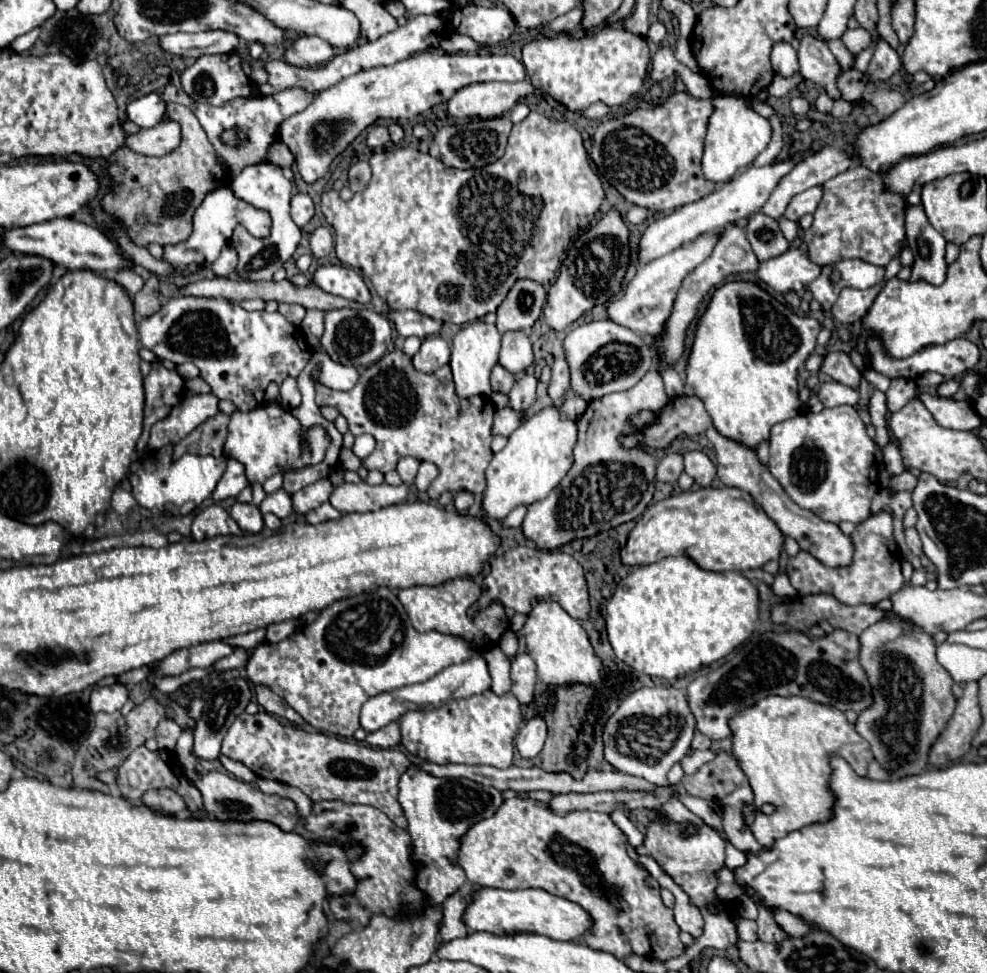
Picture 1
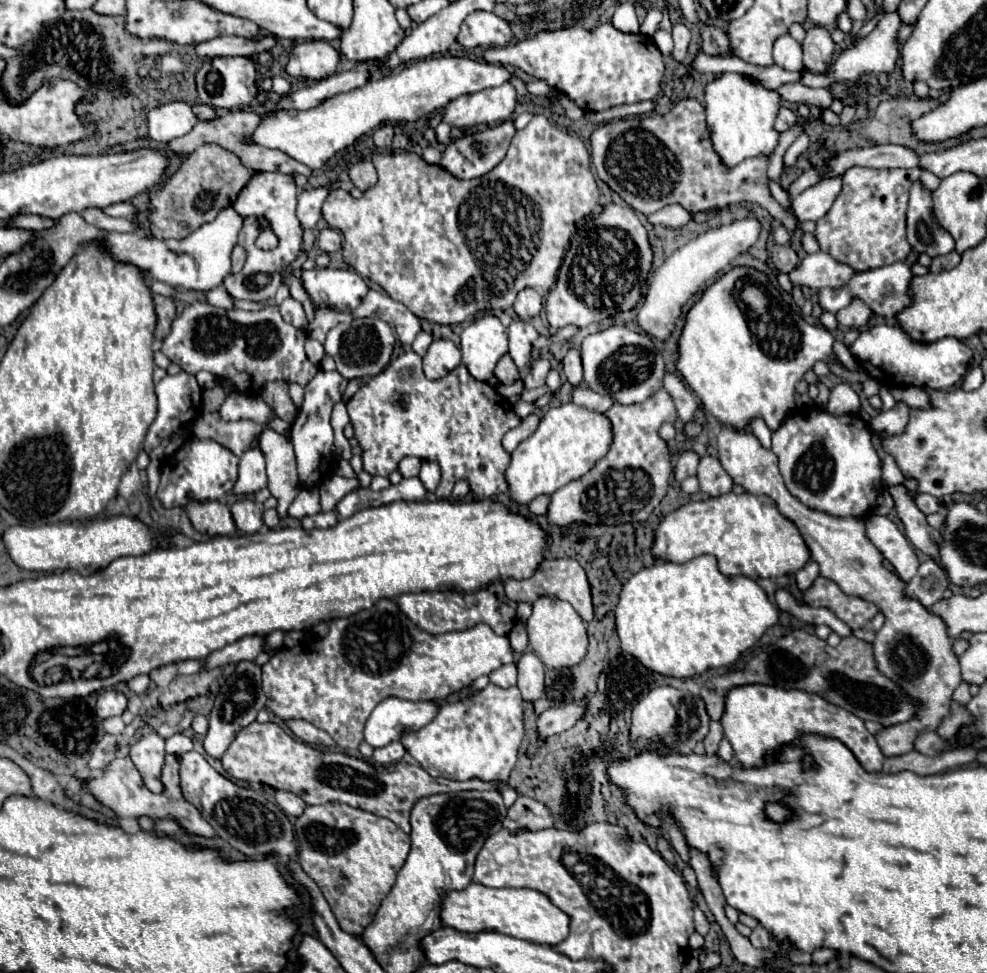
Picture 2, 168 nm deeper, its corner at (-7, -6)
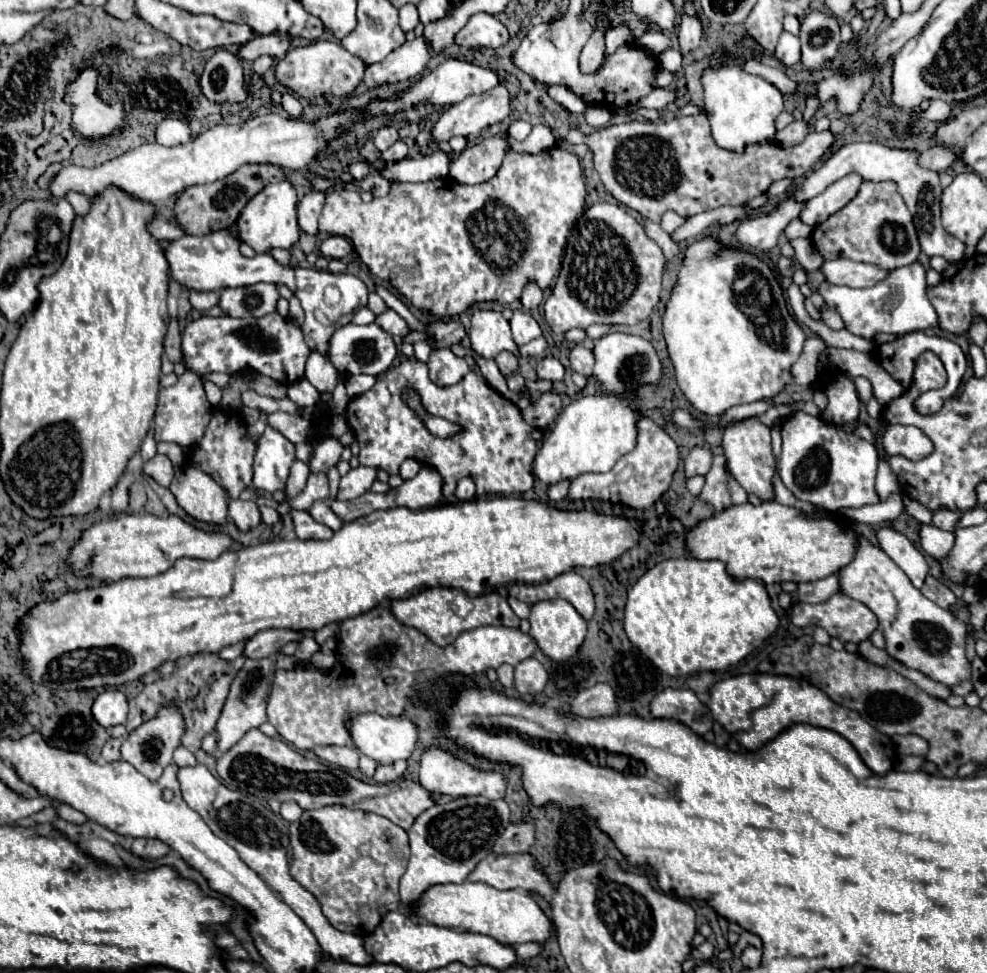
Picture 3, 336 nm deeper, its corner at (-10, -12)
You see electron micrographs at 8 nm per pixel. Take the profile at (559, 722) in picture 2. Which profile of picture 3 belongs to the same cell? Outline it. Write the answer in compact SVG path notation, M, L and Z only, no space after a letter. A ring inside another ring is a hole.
M595 684L577 694L567 714L579 714L579 718L599 718L599 714L613 714L617 710L613 688L609 684Z

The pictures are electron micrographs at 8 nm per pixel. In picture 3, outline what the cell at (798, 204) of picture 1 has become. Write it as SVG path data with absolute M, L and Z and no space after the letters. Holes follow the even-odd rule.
M849 174L837 182L833 182L823 194L811 198L805 202L799 220L803 220L809 226L817 226L825 222L831 214L841 210L859 190L859 184L863 178L859 174Z

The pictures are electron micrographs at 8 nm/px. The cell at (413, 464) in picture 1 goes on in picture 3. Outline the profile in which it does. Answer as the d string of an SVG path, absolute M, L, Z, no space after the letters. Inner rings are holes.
M405 460L405 462L401 464L401 468L399 468L399 476L401 476L403 480L409 480L409 478L413 478L419 470L421 470L421 464L419 464L417 460Z

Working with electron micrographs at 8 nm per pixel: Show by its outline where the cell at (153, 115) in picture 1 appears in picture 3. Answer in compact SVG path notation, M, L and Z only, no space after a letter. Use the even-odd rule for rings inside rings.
M165 118L155 130L155 138L157 144L163 146L179 146L179 144L187 144L193 138L193 134L187 122L177 118Z

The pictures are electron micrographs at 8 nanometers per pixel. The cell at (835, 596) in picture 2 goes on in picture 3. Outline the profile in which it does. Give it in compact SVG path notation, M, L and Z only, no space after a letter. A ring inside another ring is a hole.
M837 592L833 594L827 602L819 602L819 604L805 604L805 602L799 602L791 608L791 622L795 626L821 626L825 628L833 638L839 638L841 642L863 642L871 636L871 632L879 626L875 614L865 606L865 604L859 604L857 600Z

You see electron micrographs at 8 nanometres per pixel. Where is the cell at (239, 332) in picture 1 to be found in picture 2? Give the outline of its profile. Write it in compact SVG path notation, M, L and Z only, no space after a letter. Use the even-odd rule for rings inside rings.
M194 302L172 322L172 330L162 342L162 352L188 374L208 370L218 378L228 378L236 390L256 396L272 380L306 386L314 378L318 368L308 360L304 340L306 332L284 322L278 306L246 312Z

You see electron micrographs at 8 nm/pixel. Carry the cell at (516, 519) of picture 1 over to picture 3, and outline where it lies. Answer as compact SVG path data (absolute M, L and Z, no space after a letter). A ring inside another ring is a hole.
M563 480L563 482L555 484L555 486L551 486L551 488L547 490L547 496L549 496L551 502L559 502L559 500L563 500L563 498L567 496L567 490L569 490L569 482Z

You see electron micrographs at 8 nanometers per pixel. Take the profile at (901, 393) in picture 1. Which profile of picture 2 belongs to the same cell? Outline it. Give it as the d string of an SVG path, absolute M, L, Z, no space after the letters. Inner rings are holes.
M898 402L892 410L880 412L878 416L874 416L870 420L870 430L878 432L878 434L888 434L888 436L902 434L908 424L908 414L910 414L910 408L906 404Z

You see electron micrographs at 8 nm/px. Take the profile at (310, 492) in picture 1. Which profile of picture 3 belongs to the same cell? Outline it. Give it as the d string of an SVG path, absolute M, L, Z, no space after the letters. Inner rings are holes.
M359 466L359 468L349 470L349 474L345 474L341 478L337 498L339 500L355 500L361 494L369 492L371 484L375 482L375 472L377 472L375 468L367 468L367 466Z

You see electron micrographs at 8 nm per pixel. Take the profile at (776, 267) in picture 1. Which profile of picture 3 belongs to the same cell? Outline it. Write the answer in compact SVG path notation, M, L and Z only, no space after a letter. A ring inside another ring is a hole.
M847 258L825 260L821 266L821 272L825 274L827 282L835 286L849 286L849 288L873 286L887 276L887 270L881 270L879 266L853 262Z

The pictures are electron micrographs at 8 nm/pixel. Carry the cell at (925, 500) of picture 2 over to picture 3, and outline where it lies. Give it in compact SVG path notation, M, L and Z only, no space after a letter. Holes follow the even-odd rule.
M939 508L939 510L933 512L933 524L937 528L941 528L941 530L953 530L955 522L959 520L959 516L961 514L957 514L957 512L949 510L949 508Z

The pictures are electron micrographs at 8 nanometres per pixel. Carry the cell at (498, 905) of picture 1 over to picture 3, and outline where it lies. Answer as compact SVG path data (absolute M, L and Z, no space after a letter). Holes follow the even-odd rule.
M481 882L437 884L431 886L415 904L415 916L455 932L477 932L495 938L501 944L543 944L551 936L551 920L525 890L497 890Z

